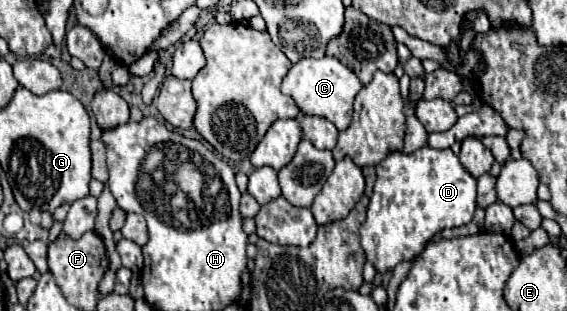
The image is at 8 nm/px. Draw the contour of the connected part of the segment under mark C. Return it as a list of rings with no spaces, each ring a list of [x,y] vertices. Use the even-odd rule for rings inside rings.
[[[323,56],[319,60],[317,58],[299,60],[297,64],[291,66],[281,84],[281,92],[291,96],[303,114],[323,116],[331,120],[337,126],[337,130],[347,130],[347,126],[351,124],[353,100],[361,88],[363,84],[359,82],[357,74],[333,56]]]

